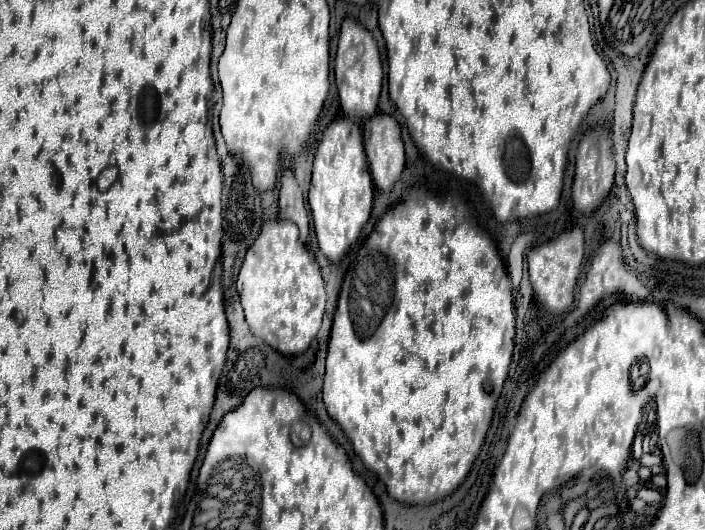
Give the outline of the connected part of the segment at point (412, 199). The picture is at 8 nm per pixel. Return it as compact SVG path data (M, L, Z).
M423 186L413 188L403 198L401 204L397 204L377 222L373 234L365 240L365 248L359 250L355 264L349 268L345 276L335 310L331 338L329 338L327 372L323 380L323 404L329 416L343 428L345 436L353 442L353 448L357 456L363 460L363 464L383 480L391 498L411 506L413 504L429 506L447 498L461 486L475 458L479 456L485 434L491 426L493 410L509 372L509 364L513 356L513 338L515 338L515 306L511 296L511 282L493 240L477 224L467 202L463 202L461 198L457 196L443 198L429 192Z

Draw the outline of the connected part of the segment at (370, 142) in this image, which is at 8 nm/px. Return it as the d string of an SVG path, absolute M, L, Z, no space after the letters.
M375 114L363 124L363 142L375 186L383 192L391 192L405 168L397 120L387 114Z

